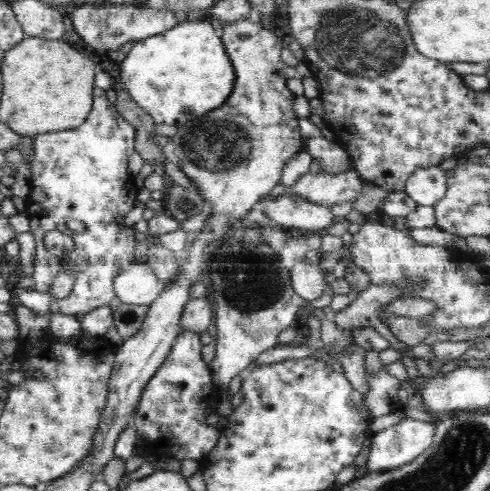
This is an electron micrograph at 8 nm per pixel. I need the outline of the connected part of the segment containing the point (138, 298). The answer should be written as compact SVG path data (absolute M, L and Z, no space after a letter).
M146 263L130 265L114 282L115 296L126 304L150 304L164 287Z

